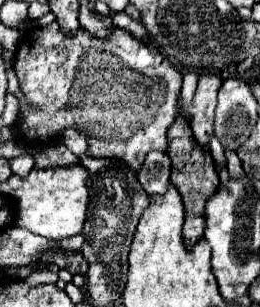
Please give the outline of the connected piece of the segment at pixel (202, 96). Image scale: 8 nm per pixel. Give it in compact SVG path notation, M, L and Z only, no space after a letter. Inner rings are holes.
M201 76L199 86L193 98L193 116L191 116L191 130L201 146L209 146L213 136L213 110L217 104L217 92L221 86L219 76Z

